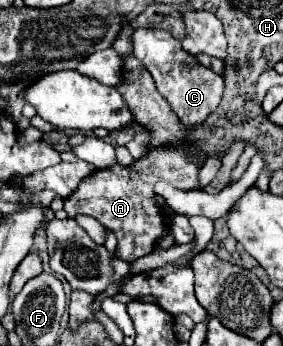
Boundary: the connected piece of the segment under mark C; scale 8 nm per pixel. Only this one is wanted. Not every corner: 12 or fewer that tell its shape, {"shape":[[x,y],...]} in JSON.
{"shape":[[135,30],[133,48],[185,124],[203,124],[223,78],[167,30]]}

